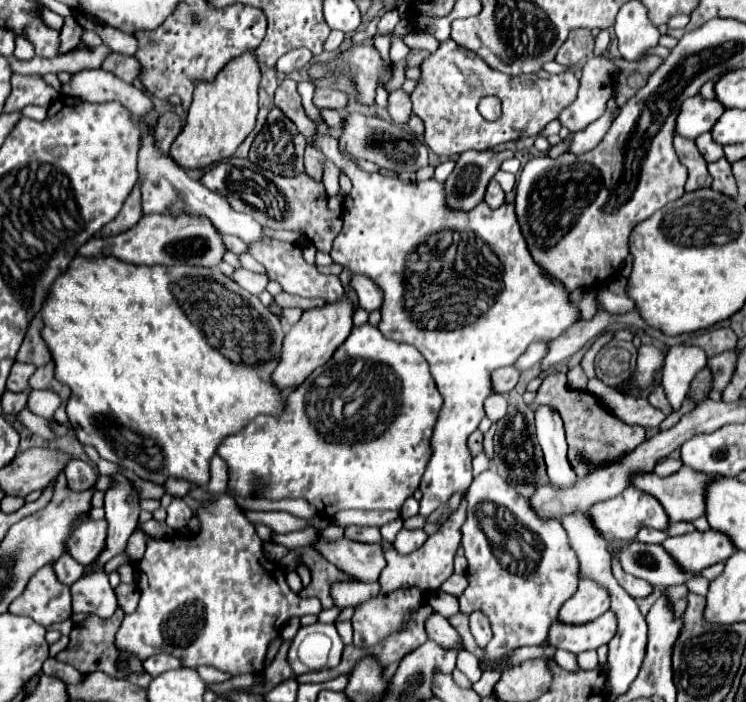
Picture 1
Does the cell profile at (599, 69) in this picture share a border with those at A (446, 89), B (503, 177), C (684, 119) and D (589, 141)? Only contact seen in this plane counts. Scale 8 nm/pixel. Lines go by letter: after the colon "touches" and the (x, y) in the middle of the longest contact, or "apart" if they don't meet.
A: touches (574, 99)
B: apart
C: apart
D: touches (591, 122)

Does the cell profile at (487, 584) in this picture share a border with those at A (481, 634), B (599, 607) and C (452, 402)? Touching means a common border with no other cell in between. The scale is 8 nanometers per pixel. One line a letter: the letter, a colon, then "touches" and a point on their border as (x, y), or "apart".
A: touches (488, 620)
B: touches (567, 599)
C: touches (469, 485)

